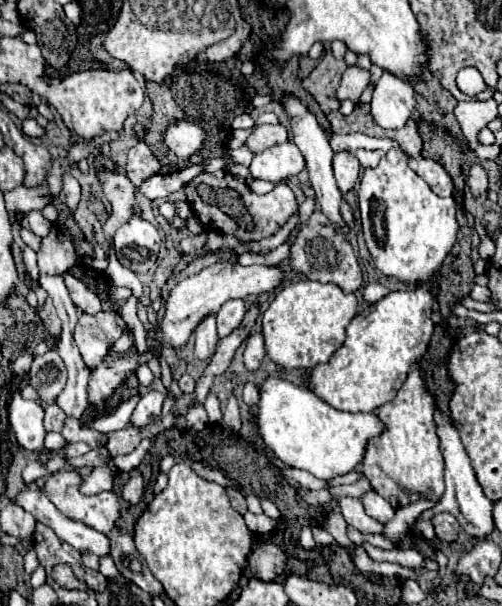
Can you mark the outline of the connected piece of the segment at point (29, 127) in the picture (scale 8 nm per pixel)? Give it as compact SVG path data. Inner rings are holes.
M25 119L25 121L23 121L23 133L25 133L27 137L31 137L31 139L37 139L37 137L45 135L47 131L45 131L35 119Z

